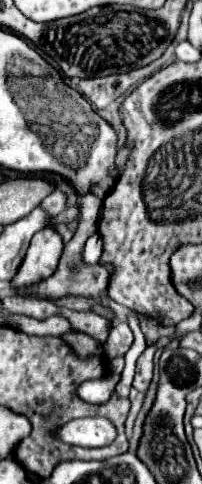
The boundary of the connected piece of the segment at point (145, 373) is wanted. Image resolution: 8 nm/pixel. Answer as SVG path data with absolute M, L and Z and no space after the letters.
M148 345L144 353L136 361L136 377L134 377L134 387L142 393L146 393L148 383L152 379L152 357L154 357L156 345Z

